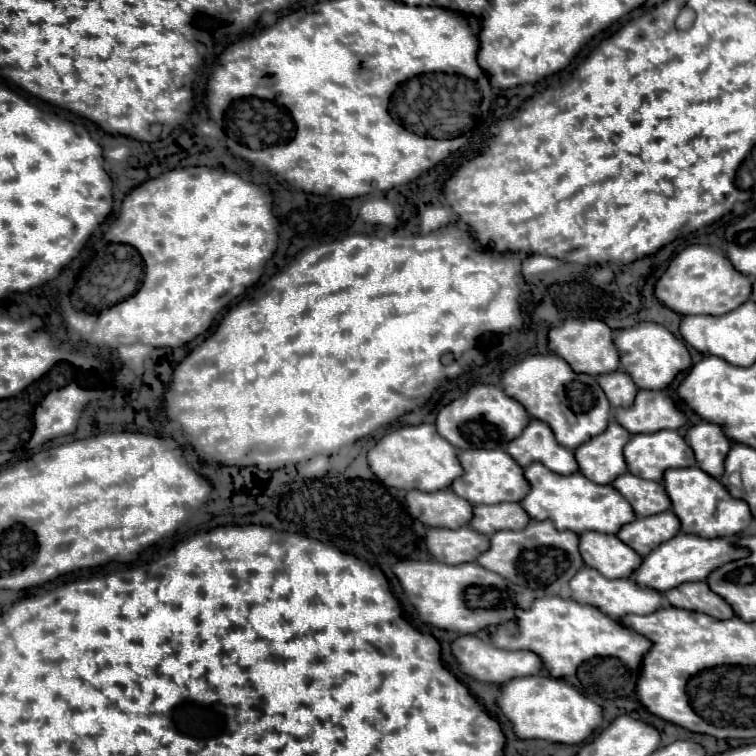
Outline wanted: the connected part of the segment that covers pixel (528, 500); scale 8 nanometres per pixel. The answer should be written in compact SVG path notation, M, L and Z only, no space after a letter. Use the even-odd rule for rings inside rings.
M533 463L525 467L525 479L529 481L531 489L521 501L521 505L535 521L551 519L557 525L557 529L573 529L573 533L581 535L585 531L617 533L621 525L635 519L631 505L625 501L625 497L621 497L621 493L617 493L611 485L597 485L581 473L557 475L545 465Z

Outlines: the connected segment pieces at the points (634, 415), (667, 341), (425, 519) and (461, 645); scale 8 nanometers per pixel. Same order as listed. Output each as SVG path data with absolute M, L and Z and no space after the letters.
M639 391L633 405L615 409L615 421L631 435L637 435L679 429L685 425L685 415L661 391Z
M641 321L633 327L615 331L613 343L619 351L619 363L621 371L629 373L637 389L665 389L679 371L685 371L691 367L691 357L683 341L679 341L667 327L651 321Z
M441 489L435 493L409 491L407 493L409 513L427 527L447 527L459 529L465 527L471 519L471 505L457 497L451 489Z
M475 635L457 637L451 643L451 653L459 663L459 669L467 677L471 677L475 681L483 681L483 683L501 685L501 683L505 683L513 677L525 677L529 673L539 673L541 671L541 659L533 651L503 651L503 649L493 647L489 641L475 637Z

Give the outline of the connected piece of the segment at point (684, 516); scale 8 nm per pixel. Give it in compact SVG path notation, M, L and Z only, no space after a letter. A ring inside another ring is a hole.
M699 467L685 469L667 469L663 475L663 487L671 499L671 511L681 521L681 531L687 535L697 535L703 539L717 537L735 537L751 523L751 511L745 501L733 499L727 489L711 475Z

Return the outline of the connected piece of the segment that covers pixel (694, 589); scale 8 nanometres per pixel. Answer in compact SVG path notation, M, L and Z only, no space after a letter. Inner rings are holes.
M705 581L681 583L673 589L669 589L665 593L665 599L673 607L707 613L717 619L731 619L735 615L733 609L721 597L717 597L717 593L713 593Z

